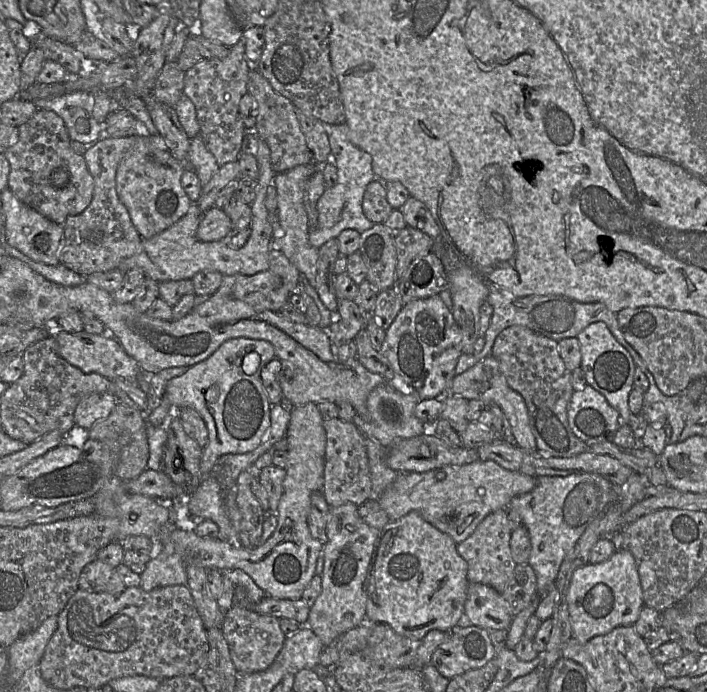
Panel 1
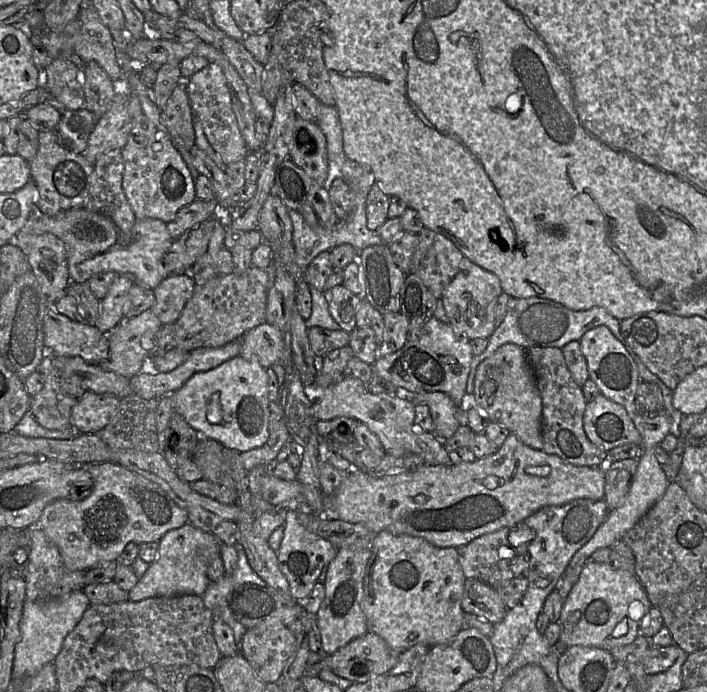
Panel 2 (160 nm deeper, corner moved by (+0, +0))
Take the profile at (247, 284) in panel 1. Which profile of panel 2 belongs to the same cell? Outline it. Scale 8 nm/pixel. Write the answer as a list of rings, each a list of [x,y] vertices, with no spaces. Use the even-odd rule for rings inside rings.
[[[253,265],[243,273],[218,274],[205,284],[196,285],[192,298],[175,322],[174,348],[191,352],[240,339],[244,333],[267,321],[269,289],[269,273]]]

